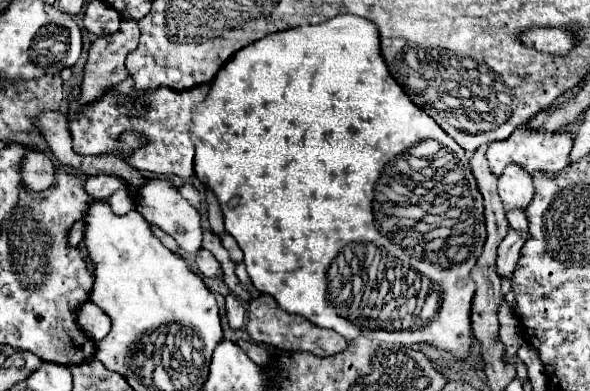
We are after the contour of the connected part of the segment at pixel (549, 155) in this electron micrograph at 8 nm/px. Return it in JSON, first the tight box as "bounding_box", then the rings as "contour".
{"bounding_box":[486,125,572,177],"contour":[[[522,125],[506,141],[496,141],[496,143],[488,145],[486,159],[490,163],[490,171],[496,177],[500,177],[500,173],[506,169],[506,165],[520,165],[530,175],[534,171],[558,173],[568,165],[570,149],[572,149],[572,137],[568,133],[534,133]]]}

